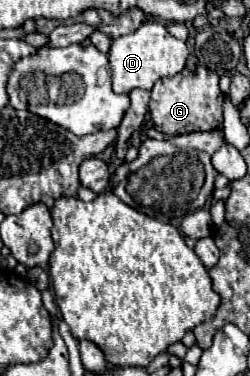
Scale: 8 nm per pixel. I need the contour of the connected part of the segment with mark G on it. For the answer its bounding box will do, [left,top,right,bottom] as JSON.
[148,67,224,135]

